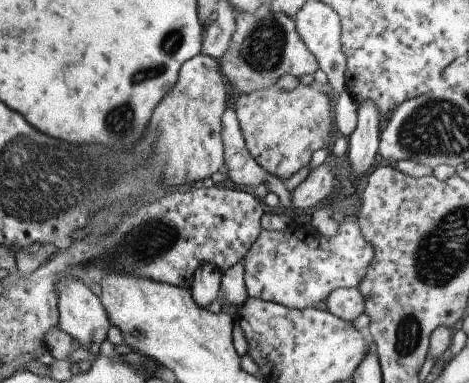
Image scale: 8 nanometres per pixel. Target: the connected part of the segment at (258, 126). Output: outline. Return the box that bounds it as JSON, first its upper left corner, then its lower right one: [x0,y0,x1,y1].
[230,83,335,180]

